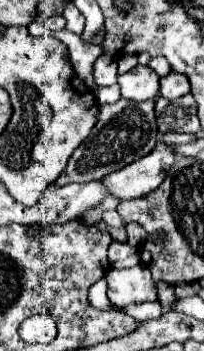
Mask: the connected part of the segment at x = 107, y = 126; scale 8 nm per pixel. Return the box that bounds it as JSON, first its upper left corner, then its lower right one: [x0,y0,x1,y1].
[57,98,157,186]

